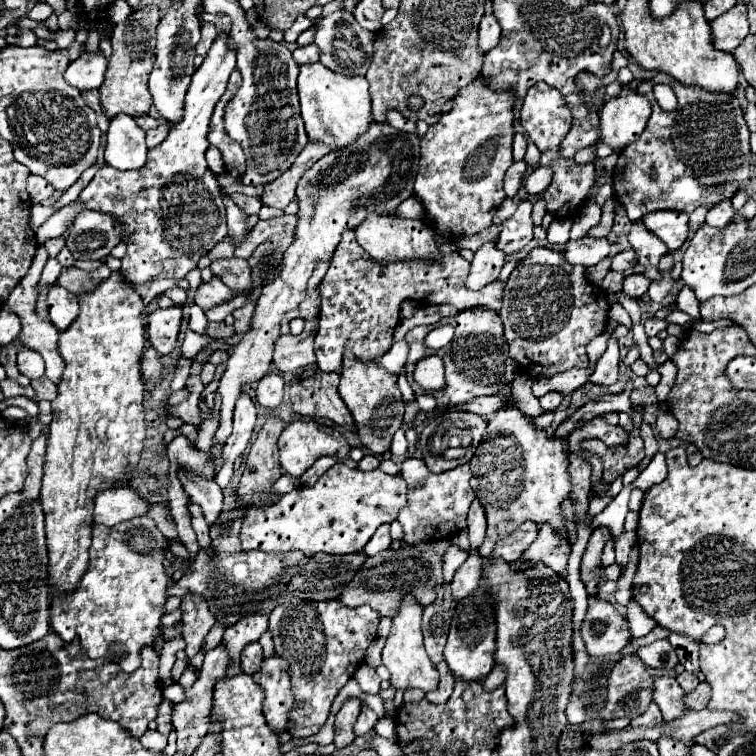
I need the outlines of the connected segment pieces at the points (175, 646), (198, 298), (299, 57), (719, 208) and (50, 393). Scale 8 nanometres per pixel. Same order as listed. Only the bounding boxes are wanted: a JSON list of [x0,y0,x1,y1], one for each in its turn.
[[158,637,186,687],[195,278,235,310],[293,44,319,66],[707,200,735,228],[31,376,58,402]]

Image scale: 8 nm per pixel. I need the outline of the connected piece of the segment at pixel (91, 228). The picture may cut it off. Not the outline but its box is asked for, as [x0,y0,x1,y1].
[67,210,121,260]

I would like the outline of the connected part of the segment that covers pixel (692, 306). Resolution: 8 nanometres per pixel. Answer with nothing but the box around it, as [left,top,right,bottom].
[677,286,699,318]

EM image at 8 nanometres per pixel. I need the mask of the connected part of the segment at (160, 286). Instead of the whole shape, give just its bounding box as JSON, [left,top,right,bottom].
[135,279,178,305]

